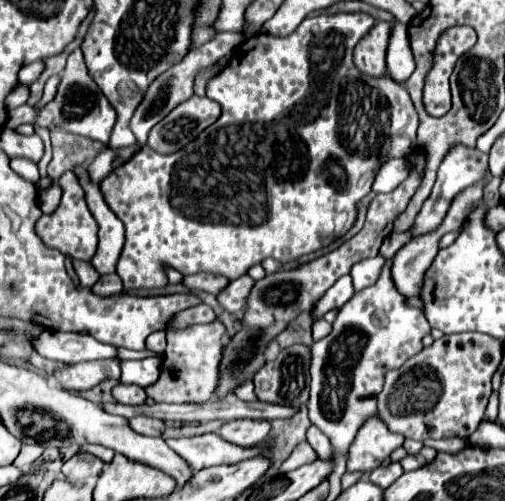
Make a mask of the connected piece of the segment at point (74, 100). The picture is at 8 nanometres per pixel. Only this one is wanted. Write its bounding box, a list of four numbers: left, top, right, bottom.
[21,49,115,145]

